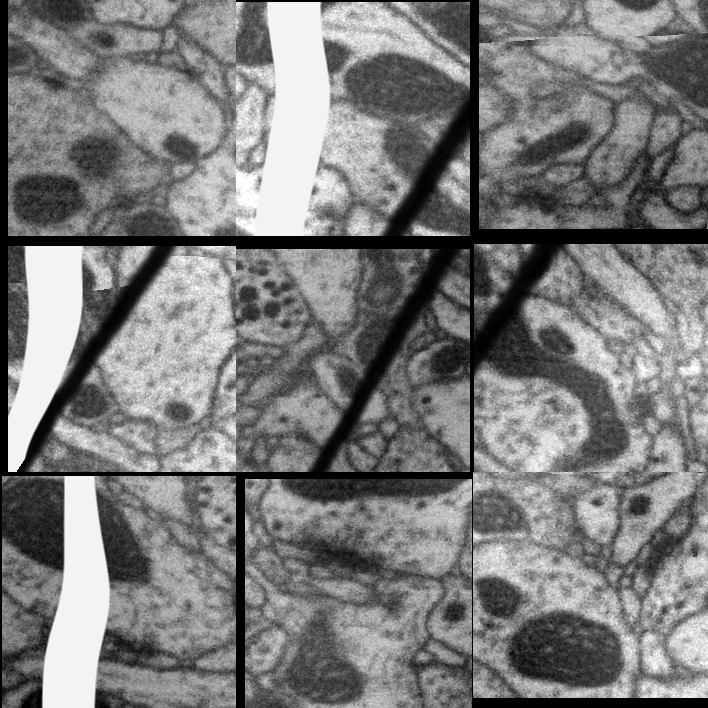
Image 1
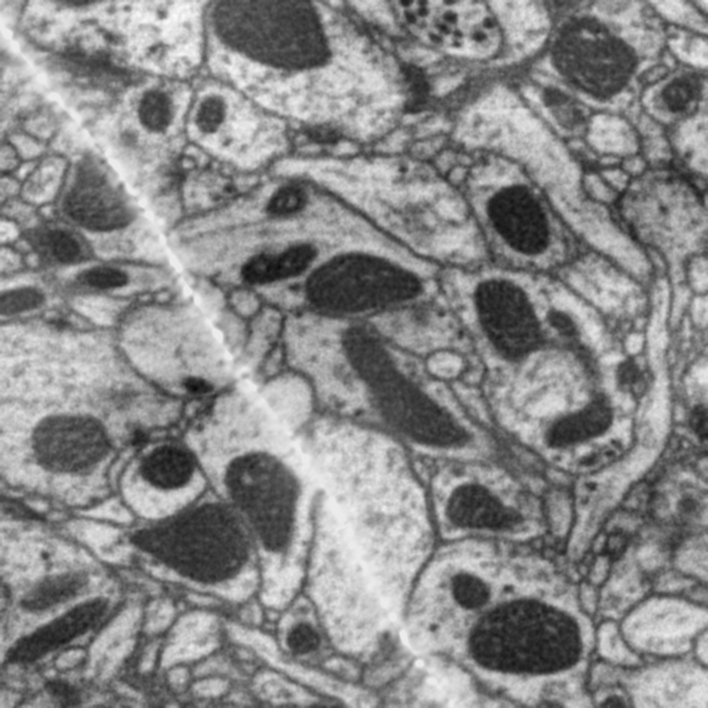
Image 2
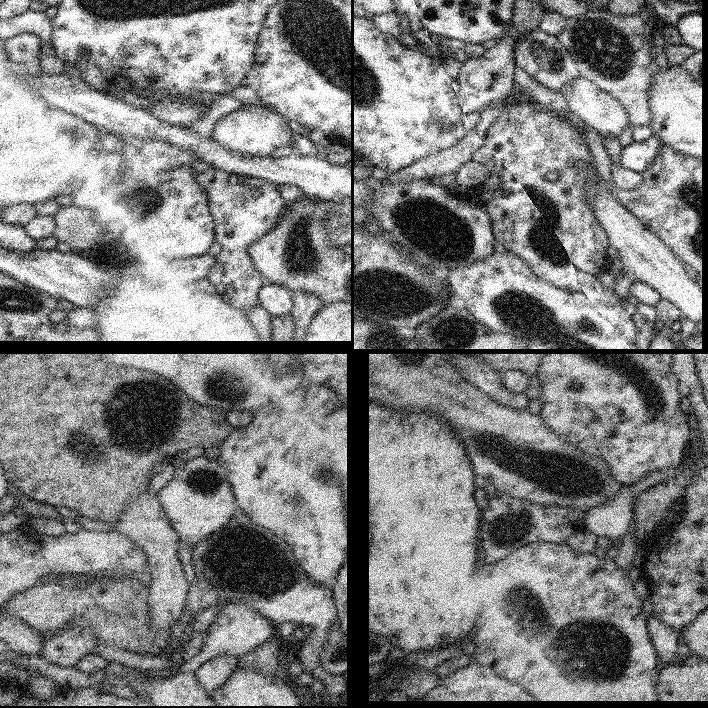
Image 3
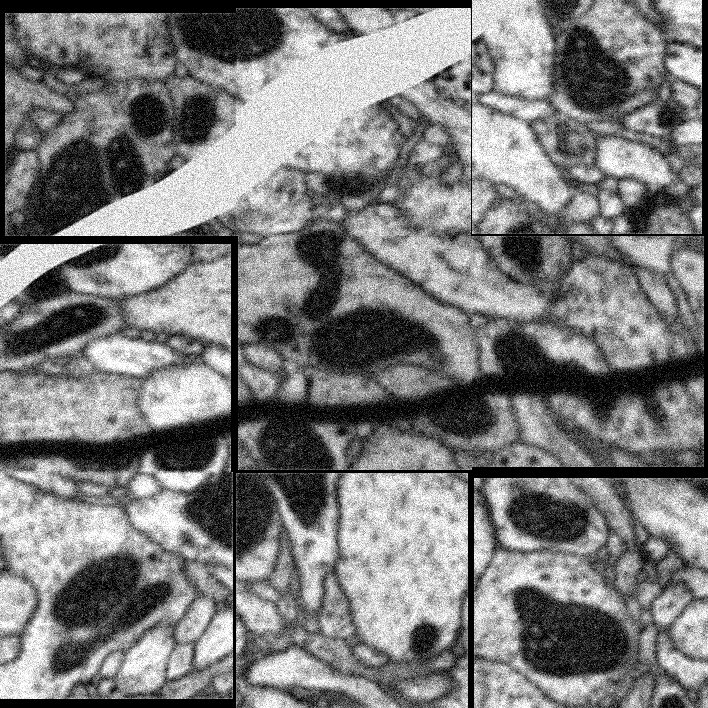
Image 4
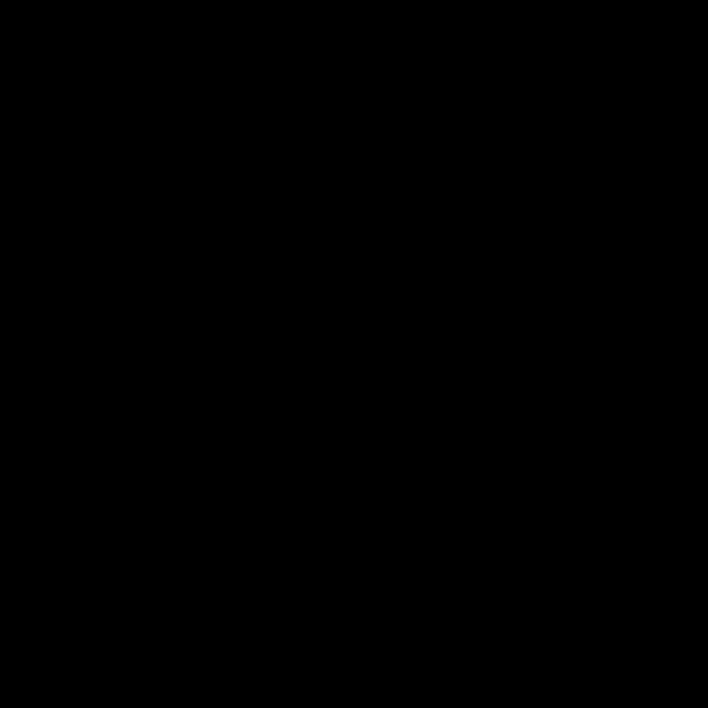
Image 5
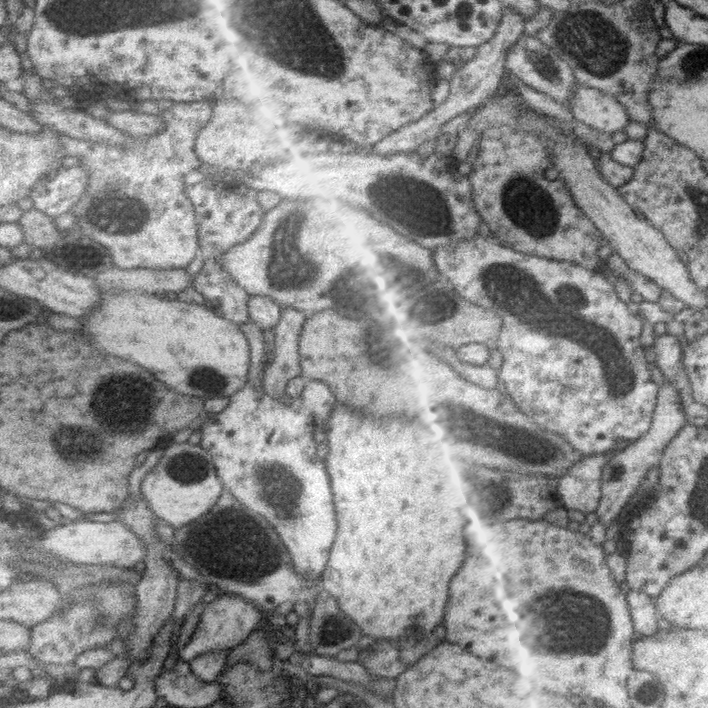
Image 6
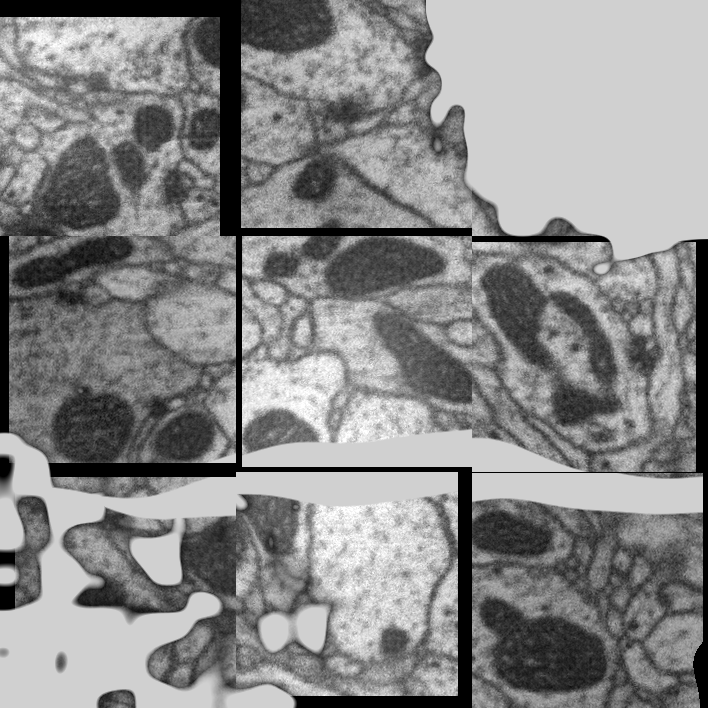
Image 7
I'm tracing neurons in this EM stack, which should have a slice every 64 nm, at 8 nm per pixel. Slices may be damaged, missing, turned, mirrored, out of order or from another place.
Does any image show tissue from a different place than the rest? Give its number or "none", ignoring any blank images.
none

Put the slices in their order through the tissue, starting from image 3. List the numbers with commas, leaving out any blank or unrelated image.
3, 6, 1, 2, 7, 4

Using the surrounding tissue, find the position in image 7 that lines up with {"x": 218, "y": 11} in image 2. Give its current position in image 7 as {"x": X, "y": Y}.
{"x": 206, "y": 28}

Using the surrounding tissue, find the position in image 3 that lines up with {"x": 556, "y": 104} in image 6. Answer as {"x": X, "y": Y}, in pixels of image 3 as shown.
{"x": 566, "y": 106}

